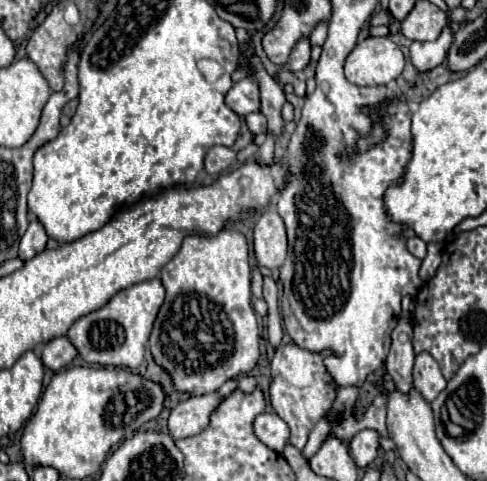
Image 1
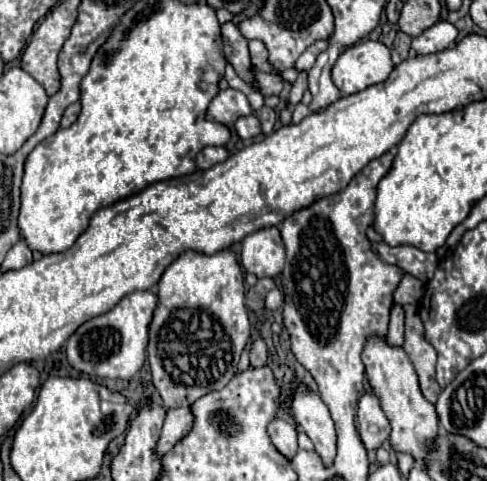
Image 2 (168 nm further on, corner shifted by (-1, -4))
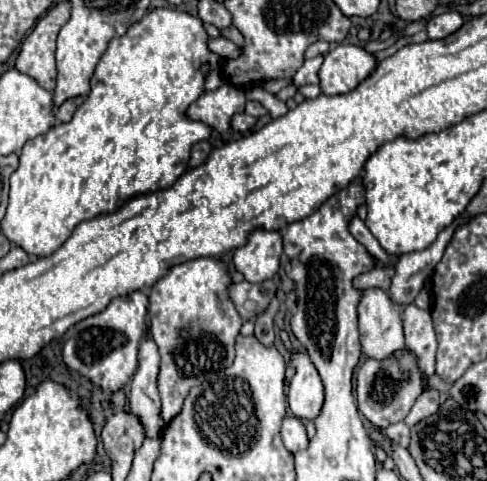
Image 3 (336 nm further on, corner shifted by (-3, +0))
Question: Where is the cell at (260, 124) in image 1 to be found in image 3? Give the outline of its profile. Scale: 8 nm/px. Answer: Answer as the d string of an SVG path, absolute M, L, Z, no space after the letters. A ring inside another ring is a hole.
M241 113L241 115L235 115L235 117L233 117L231 127L233 127L235 131L247 133L247 131L251 131L251 129L255 127L255 123L257 123L255 117L251 117L251 115L247 115L247 113Z

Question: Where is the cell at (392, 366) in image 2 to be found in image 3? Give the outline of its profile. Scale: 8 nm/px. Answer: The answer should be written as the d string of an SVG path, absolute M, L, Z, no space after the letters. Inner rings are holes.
M365 289L359 303L361 347L369 359L387 359L397 351L405 351L401 327L403 307L395 305L383 289Z

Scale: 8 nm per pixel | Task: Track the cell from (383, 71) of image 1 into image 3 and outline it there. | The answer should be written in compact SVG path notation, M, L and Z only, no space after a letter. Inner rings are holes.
M337 45L325 55L319 69L321 89L325 95L343 95L353 91L377 67L375 55L359 45Z

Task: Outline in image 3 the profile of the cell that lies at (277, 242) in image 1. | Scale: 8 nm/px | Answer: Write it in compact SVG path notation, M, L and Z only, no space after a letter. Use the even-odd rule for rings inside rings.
M255 229L247 243L235 249L233 265L251 283L271 279L279 271L279 257L283 253L283 239L279 231Z

